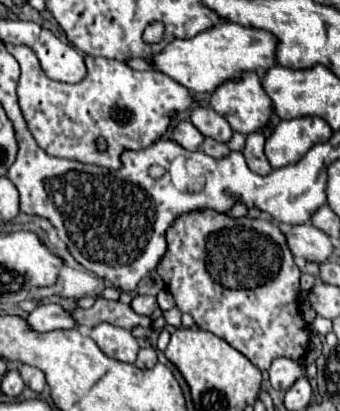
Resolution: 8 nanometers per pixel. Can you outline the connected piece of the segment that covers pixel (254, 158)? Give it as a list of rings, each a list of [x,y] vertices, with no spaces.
[[[257,131],[257,133],[251,133],[247,137],[245,149],[243,149],[243,155],[245,155],[249,169],[253,173],[259,173],[259,175],[271,173],[271,165],[269,165],[265,153],[263,153],[263,145],[265,145],[265,135],[261,131]]]

